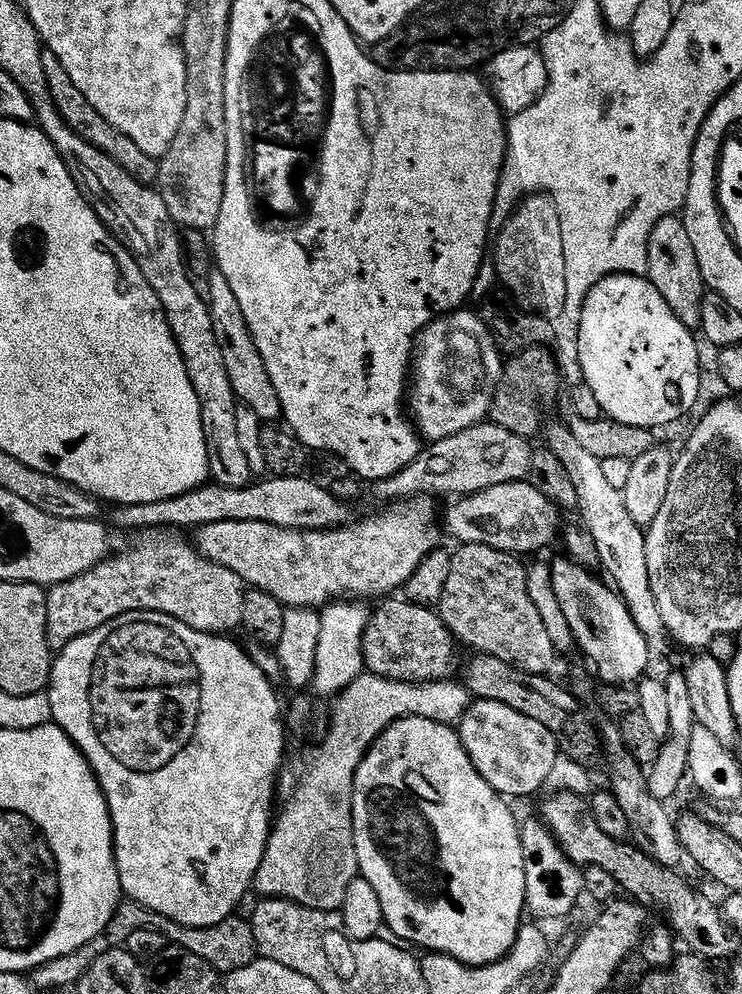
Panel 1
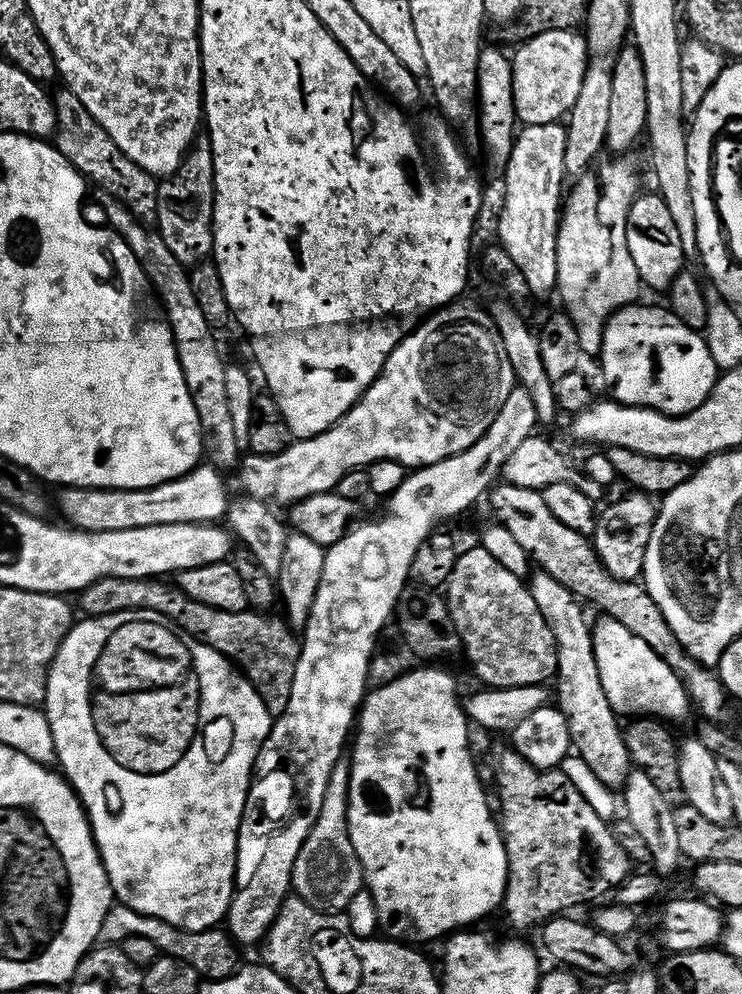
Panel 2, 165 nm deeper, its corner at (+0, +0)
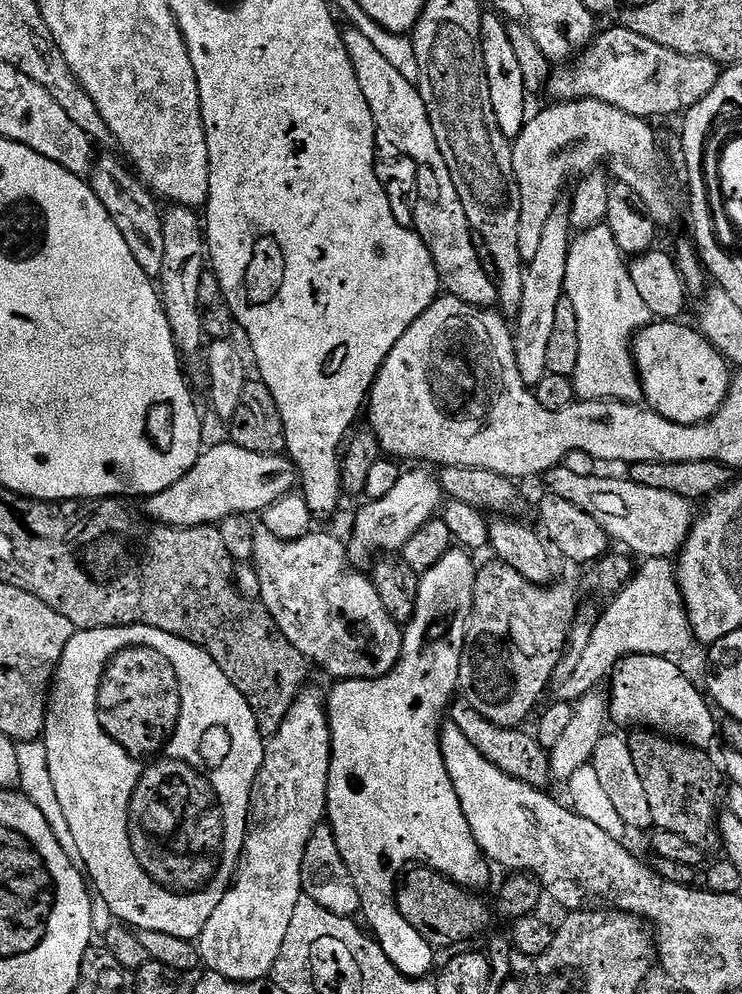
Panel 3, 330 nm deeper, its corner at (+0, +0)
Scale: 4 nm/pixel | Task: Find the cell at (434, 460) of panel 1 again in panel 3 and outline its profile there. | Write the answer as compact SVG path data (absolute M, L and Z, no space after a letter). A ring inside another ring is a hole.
M563 466L551 468L546 473L547 480L547 491L551 495L566 498L566 502L574 502L574 506L586 510L586 514L590 514L590 518L594 518L594 522L598 522L598 526L602 526L602 530L606 530L609 541L616 543L617 540L622 547L629 548L629 550L624 550L629 553L637 552L640 558L644 560L675 557L683 548L692 529L694 519L694 511L692 512L692 508L694 508L693 501L682 498L678 494L669 494L667 490L650 490L650 486L638 486L630 478L615 480L614 477L603 476L603 474L595 476L573 474L571 470L566 470Z

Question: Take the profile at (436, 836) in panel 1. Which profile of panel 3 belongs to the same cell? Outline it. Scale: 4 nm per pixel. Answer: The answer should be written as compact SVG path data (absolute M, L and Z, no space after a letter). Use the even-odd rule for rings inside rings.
M453 550L447 552L438 562L438 566L430 566L428 572L423 573L418 586L418 602L414 606L414 614L403 629L404 649L400 652L400 661L384 676L376 680L341 680L333 683L332 693L329 691L326 696L326 711L328 714L328 725L332 735L332 761L330 762L330 778L328 779L328 810L326 823L332 828L334 842L338 842L338 854L342 854L342 862L346 862L346 870L354 878L354 886L358 890L360 899L360 911L364 912L367 920L367 927L374 937L380 949L387 952L390 962L394 962L396 969L404 976L420 978L424 972L424 952L431 953L433 946L402 918L402 914L396 905L396 886L398 877L409 866L423 866L433 868L444 876L449 876L454 883L460 884L469 890L481 890L488 884L493 869L483 852L480 851L478 842L474 842L474 834L470 834L470 822L466 822L466 814L462 814L462 802L458 802L458 794L454 794L454 782L446 770L446 762L442 758L440 749L440 730L442 721L449 711L450 705L457 695L460 687L460 663L462 662L462 650L464 639L468 633L468 619L472 616L472 603L474 602L474 582L478 571L477 561L472 561L467 551Z

